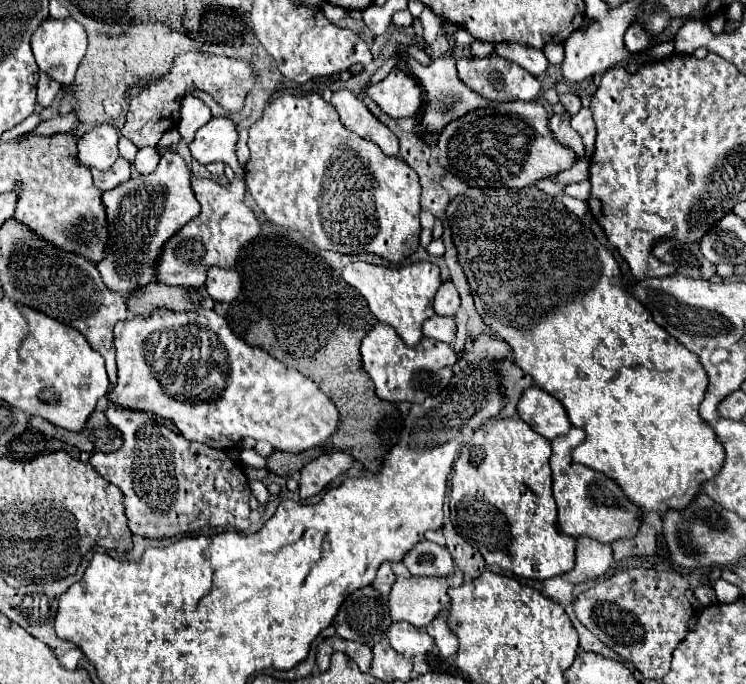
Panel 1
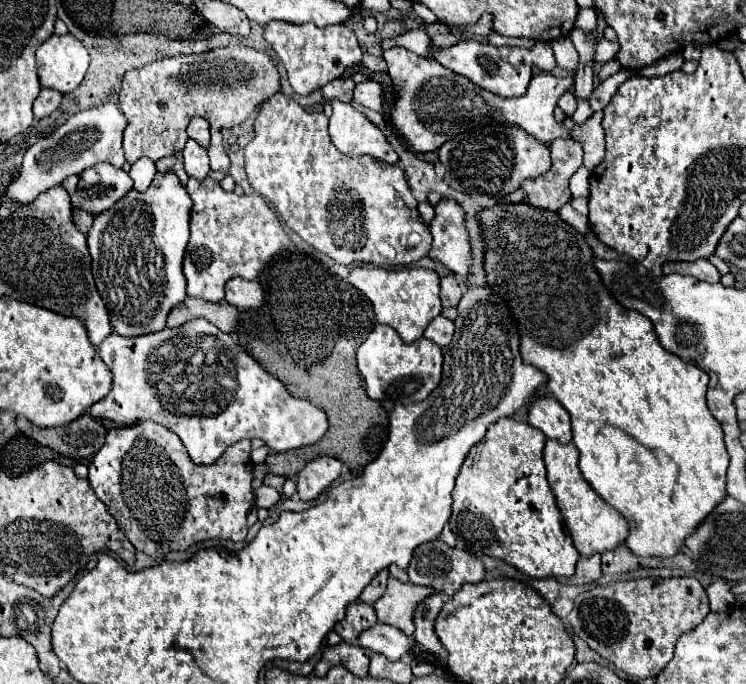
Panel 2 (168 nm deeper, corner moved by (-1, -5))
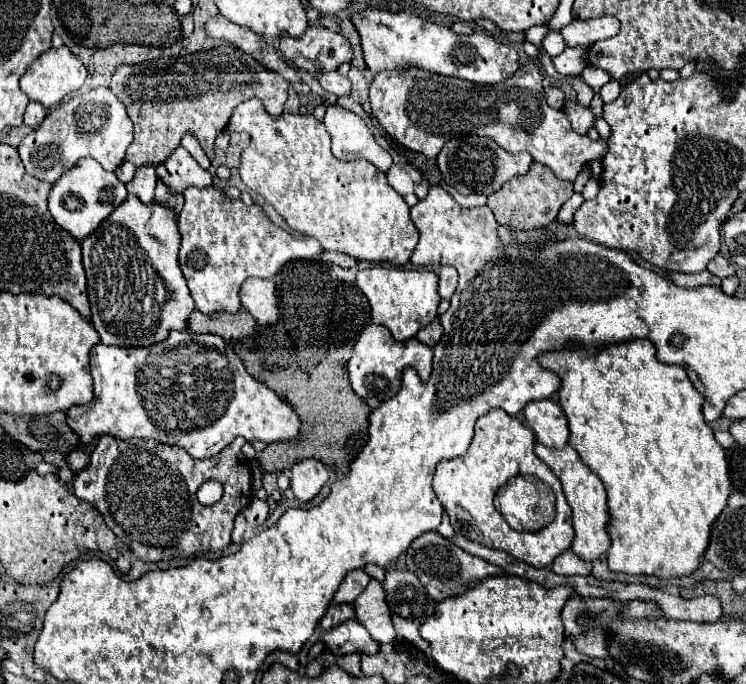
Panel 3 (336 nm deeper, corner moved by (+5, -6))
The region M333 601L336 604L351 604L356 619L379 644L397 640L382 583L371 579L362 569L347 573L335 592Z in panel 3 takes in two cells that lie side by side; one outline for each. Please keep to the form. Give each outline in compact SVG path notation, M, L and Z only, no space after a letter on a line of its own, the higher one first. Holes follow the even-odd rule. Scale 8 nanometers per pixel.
M362 569L348 572L343 579L343 583L340 583L339 589L335 592L334 603L353 605L355 599L364 592L364 588L367 588L370 581L371 577Z
M371 579L367 588L364 588L364 592L355 599L352 606L356 619L367 628L369 634L379 644L389 644L397 640L386 592L381 582Z

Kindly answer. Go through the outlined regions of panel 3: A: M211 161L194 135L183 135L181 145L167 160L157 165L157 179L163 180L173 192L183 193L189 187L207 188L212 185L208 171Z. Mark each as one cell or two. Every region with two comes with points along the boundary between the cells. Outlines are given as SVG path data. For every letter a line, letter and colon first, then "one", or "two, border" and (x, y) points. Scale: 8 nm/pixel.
A: two, border (182, 145), (200, 165), (207, 169)

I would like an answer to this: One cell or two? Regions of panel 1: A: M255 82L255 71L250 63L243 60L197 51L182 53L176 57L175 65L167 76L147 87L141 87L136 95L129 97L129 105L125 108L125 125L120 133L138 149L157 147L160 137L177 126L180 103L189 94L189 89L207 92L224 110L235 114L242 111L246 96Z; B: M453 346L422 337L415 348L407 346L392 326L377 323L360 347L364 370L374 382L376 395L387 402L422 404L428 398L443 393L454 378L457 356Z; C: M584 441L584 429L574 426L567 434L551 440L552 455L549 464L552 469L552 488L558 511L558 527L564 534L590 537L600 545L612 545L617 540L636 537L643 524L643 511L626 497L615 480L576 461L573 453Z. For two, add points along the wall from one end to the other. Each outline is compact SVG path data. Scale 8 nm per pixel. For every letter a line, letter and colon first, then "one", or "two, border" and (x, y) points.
A: one
B: one
C: one

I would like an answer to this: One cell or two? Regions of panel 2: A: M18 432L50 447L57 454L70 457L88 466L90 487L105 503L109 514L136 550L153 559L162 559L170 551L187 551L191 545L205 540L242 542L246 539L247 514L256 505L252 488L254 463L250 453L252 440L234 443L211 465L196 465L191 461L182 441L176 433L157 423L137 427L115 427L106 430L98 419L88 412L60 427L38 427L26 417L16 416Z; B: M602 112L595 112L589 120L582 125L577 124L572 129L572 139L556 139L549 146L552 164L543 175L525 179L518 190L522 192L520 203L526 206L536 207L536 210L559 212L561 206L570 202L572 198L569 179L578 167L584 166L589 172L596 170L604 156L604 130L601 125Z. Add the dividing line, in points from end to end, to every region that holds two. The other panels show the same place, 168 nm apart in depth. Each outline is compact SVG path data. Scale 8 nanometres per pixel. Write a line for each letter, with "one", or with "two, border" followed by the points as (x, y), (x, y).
A: two, border (107, 431), (104, 443), (87, 465)
B: two, border (571, 139), (576, 140), (581, 146), (582, 165)

